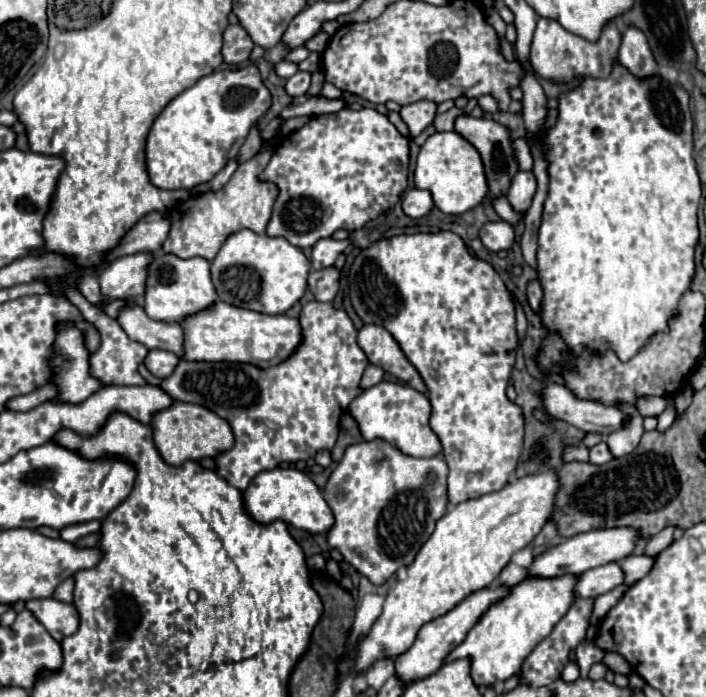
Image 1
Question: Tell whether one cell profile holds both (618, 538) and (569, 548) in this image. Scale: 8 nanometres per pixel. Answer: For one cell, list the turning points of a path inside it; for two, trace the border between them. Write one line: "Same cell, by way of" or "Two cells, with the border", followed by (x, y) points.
Same cell, by way of (610, 537)

